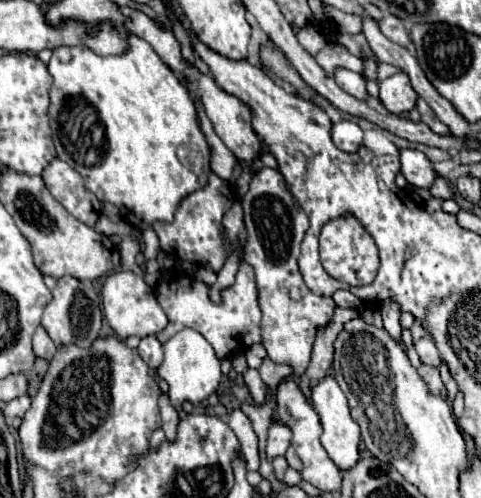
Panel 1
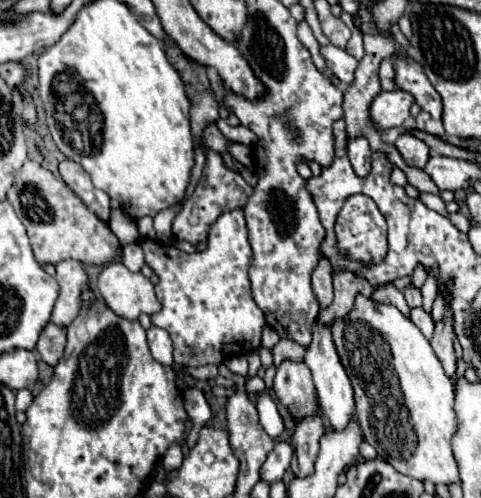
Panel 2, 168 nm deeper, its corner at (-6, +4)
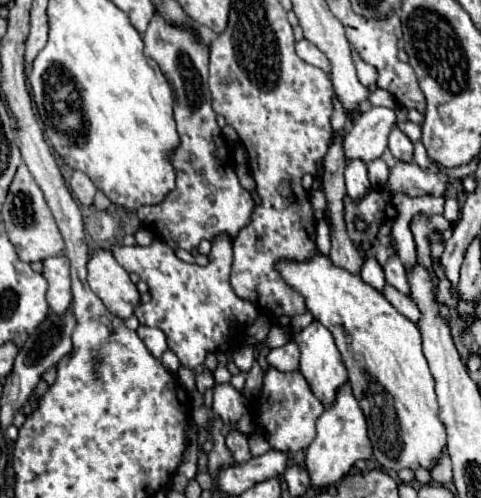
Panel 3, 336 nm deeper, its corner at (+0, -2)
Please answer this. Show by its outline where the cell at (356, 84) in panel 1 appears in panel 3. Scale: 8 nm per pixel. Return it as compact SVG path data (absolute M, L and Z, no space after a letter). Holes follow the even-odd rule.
M300 40L300 42L296 42L296 50L298 50L298 56L302 60L306 60L308 64L312 64L312 66L324 70L326 74L330 74L330 60L326 58L326 54L322 50L318 50L318 46L314 46L308 40Z

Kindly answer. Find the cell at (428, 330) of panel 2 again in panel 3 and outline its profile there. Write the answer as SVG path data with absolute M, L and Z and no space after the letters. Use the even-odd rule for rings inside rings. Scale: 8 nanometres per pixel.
M386 284L386 290L384 290L384 296L386 296L386 300L400 312L400 314L404 314L410 322L414 322L414 324L418 324L420 322L420 310L418 310L418 306L414 304L414 300L410 298L410 296L404 296L404 294L400 294L398 290L394 290L392 286L388 286Z

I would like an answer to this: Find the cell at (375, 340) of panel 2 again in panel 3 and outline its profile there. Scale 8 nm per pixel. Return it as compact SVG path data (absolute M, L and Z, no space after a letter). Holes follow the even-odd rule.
M316 254L304 264L284 260L276 268L286 284L304 296L316 320L332 332L348 370L354 398L360 402L368 424L374 460L384 470L394 472L402 468L432 470L446 448L446 432L438 418L434 376L422 354L418 326L398 314L394 306L372 286L366 286L360 276L336 268L330 258L322 254Z

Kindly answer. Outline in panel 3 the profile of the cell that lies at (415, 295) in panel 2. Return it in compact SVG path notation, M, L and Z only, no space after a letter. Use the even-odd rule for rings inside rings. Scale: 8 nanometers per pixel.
M398 256L390 258L390 262L386 262L384 274L386 274L386 282L388 282L390 286L394 286L400 294L410 296L410 282L408 282L406 270L404 270L404 266L402 266L402 262L400 262Z

